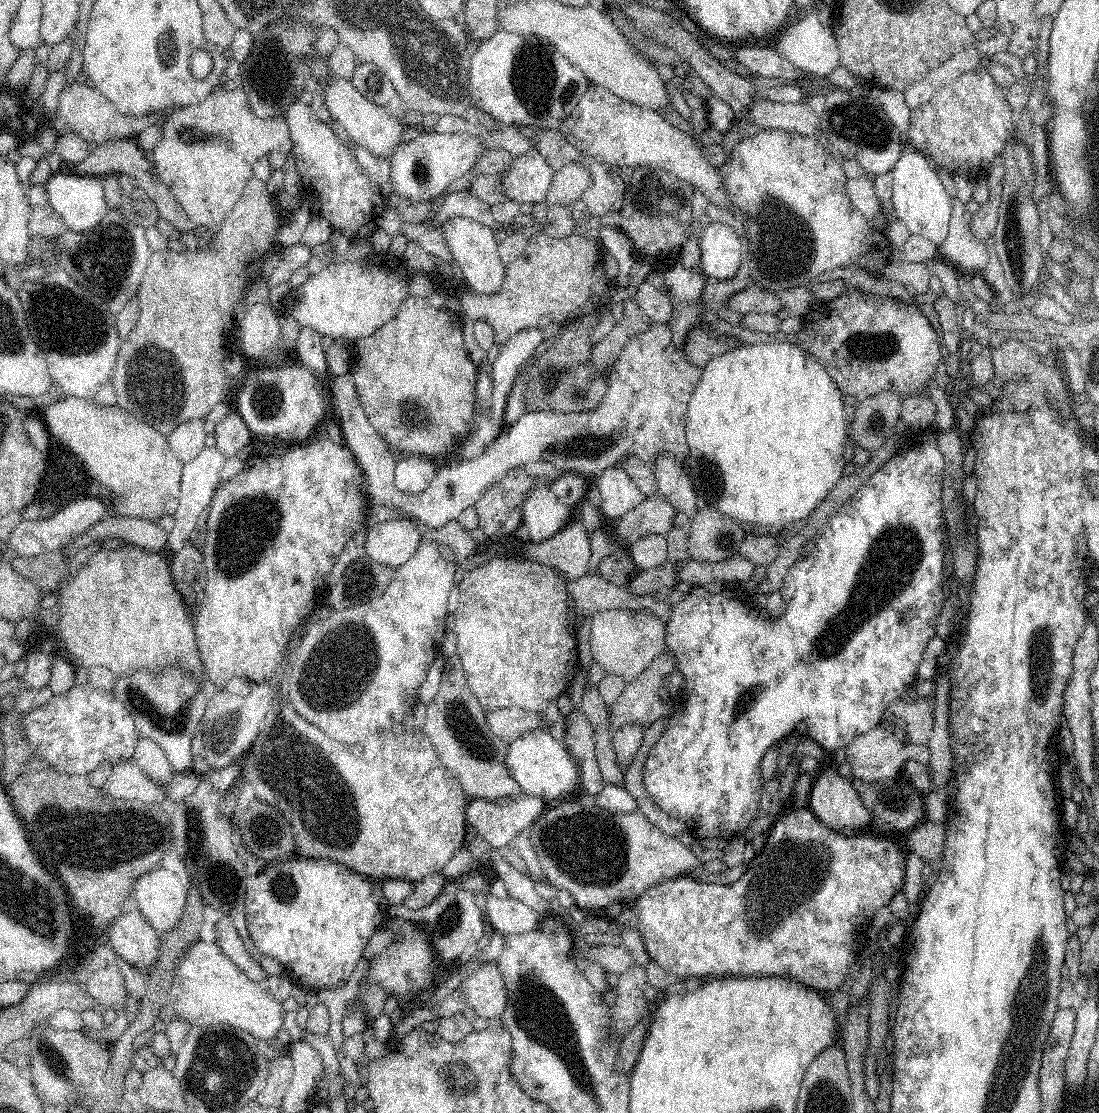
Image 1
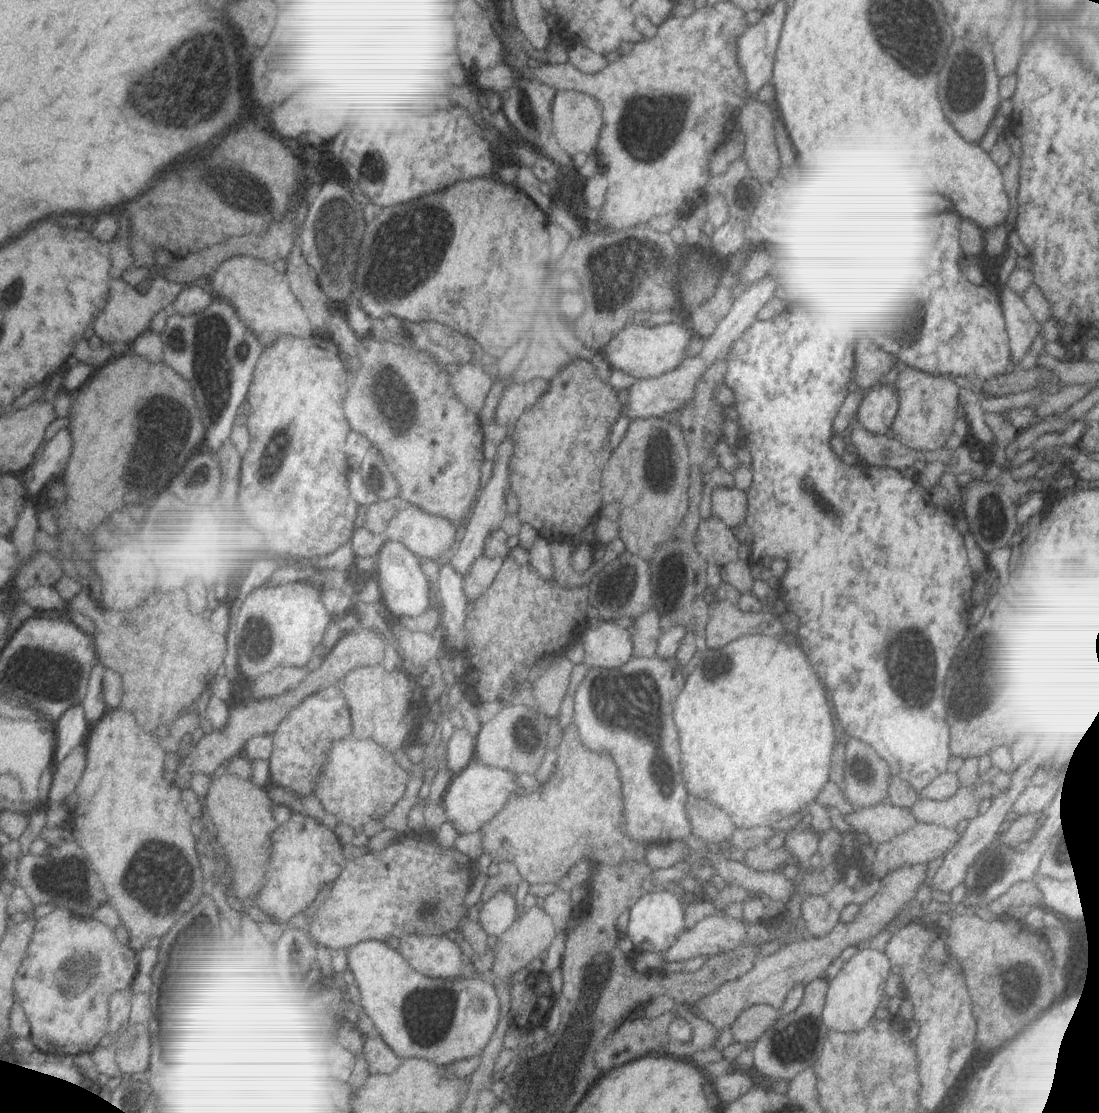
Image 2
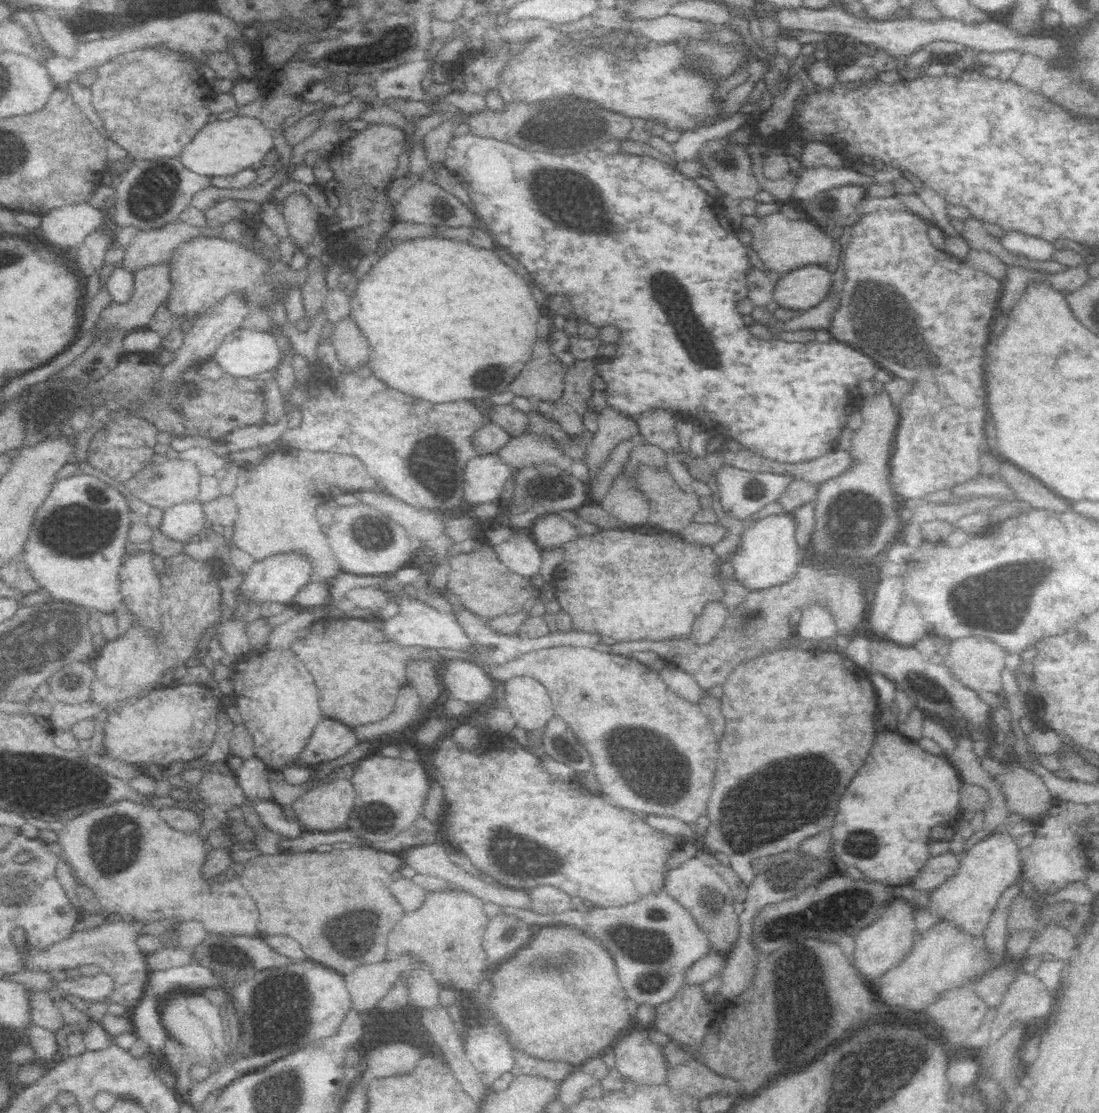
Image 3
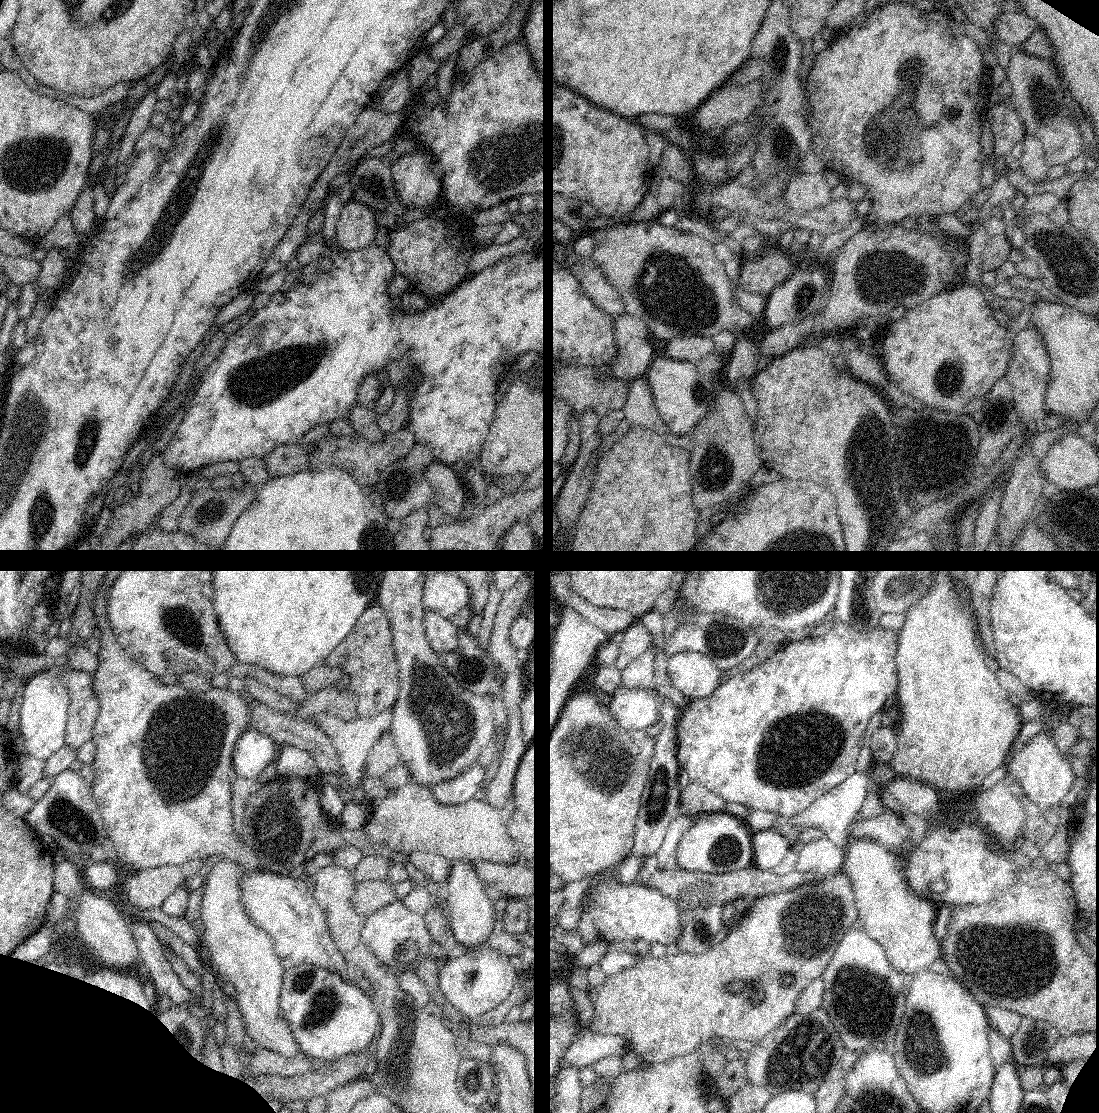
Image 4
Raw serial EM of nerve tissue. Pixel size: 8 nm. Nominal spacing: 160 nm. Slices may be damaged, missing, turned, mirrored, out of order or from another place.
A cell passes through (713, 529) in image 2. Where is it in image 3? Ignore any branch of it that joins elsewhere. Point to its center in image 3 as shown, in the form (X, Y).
(614, 426)

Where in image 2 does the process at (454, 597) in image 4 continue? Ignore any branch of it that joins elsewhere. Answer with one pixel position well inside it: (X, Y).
(609, 645)

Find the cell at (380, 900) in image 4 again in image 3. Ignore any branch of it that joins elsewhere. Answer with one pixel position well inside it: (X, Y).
(171, 479)

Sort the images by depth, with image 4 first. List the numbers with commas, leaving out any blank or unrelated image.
4, 1, 3, 2

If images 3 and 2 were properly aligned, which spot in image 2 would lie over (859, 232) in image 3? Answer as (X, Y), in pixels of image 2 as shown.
(952, 360)

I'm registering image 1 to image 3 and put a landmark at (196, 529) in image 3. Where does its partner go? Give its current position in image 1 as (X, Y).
(549, 202)

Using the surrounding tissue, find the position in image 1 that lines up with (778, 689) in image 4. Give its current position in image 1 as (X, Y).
(289, 562)

